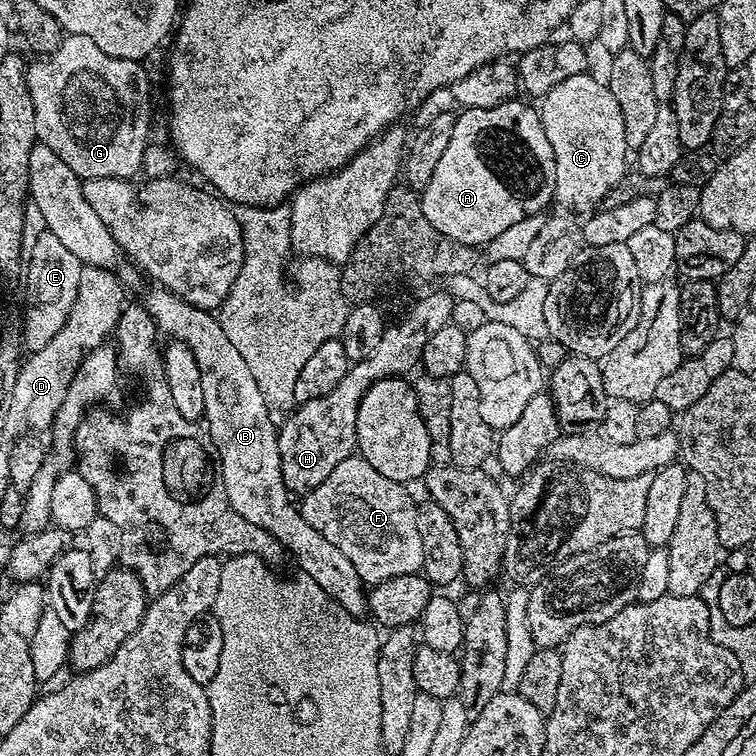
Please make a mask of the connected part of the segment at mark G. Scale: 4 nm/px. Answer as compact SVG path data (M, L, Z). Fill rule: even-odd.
M65 35L63 42L58 46L58 50L54 50L52 55L47 58L36 58L36 61L29 63L26 68L26 82L30 90L30 102L34 102L34 130L36 131L36 139L39 143L45 144L54 150L66 165L74 170L82 181L90 178L118 178L126 180L135 177L135 172L141 171L144 162L144 148L150 142L148 136L148 123L152 120L152 104L148 101L148 72L144 69L145 65L138 60L123 60L122 58L114 58L110 54L106 54L102 50L98 50L98 46L90 38L85 36Z

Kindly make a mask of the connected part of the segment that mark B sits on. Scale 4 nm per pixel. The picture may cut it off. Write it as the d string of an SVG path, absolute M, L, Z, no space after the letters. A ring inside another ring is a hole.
M148 287L152 288L145 290L142 307L150 314L150 318L156 321L156 327L163 335L165 332L168 338L184 344L192 351L194 362L198 364L202 395L206 401L203 423L208 424L206 435L218 457L218 471L221 480L224 481L226 498L230 506L261 533L269 532L292 555L293 562L300 567L297 569L316 582L322 590L326 590L326 594L331 600L338 602L338 606L345 608L351 616L363 617L368 610L368 594L358 570L354 570L350 558L346 558L346 554L342 554L338 546L326 542L326 538L322 538L322 534L318 534L318 530L314 530L314 526L306 522L306 518L295 503L292 505L293 497L282 478L278 454L278 428L275 423L272 425L272 420L268 417L269 406L262 398L262 392L258 390L258 382L254 382L254 374L250 374L249 368L246 367L246 358L242 358L242 354L238 354L230 338L226 338L226 330L222 330L219 319L211 311L190 306L165 288Z

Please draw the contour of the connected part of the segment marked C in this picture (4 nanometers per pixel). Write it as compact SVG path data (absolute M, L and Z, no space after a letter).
M587 72L566 78L566 81L554 86L553 90L548 91L541 99L540 104L542 106L540 105L539 113L543 129L555 156L555 201L574 212L586 208L593 209L628 171L626 155L629 155L630 149L626 146L622 112L614 99L614 94L611 94L601 79L598 81Z

